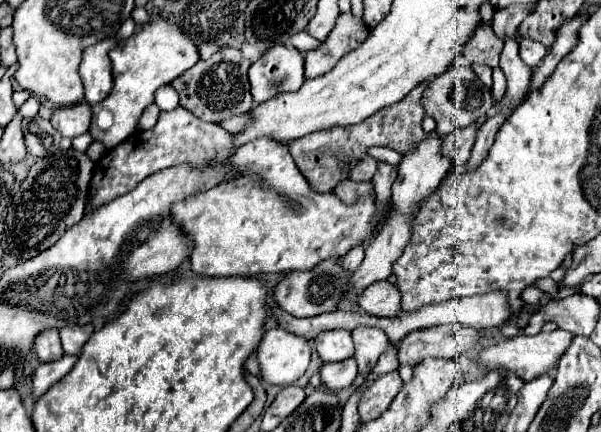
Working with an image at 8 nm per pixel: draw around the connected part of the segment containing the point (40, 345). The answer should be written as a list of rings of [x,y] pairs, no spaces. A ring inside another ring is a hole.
[[[47,328],[45,332],[39,332],[37,340],[33,342],[33,352],[39,356],[41,362],[57,360],[63,354],[57,328]]]

